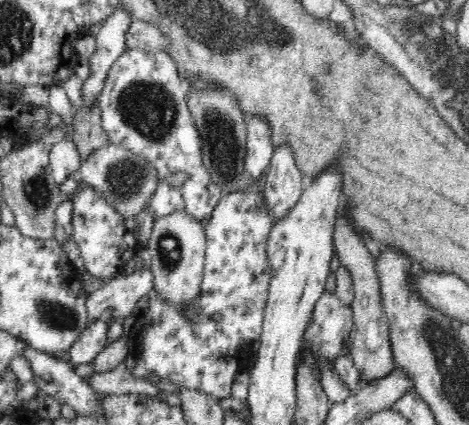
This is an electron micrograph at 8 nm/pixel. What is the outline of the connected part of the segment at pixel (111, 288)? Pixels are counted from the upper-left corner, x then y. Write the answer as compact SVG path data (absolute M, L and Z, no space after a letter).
M137 269L130 275L115 276L88 296L87 324L101 318L107 309L113 309L120 319L133 315L137 302L152 289L151 269Z

